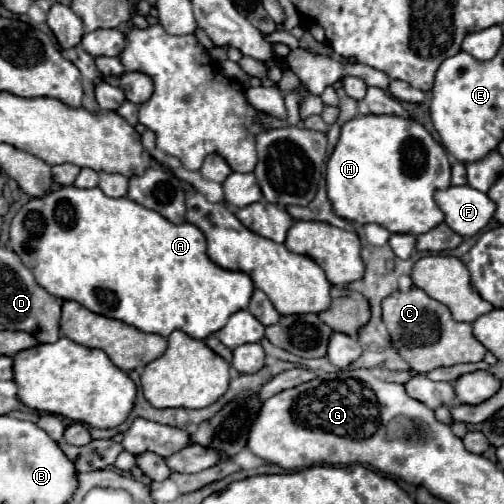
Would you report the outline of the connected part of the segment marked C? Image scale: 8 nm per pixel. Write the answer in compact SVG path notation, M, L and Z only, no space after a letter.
M415 286L409 292L395 292L383 300L383 322L391 334L393 348L419 374L459 362L481 362L487 352L485 346L473 338L471 324L453 320L447 306Z

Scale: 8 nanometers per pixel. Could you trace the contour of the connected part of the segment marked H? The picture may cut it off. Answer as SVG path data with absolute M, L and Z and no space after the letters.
M359 116L341 128L339 142L327 162L327 194L333 210L351 222L379 224L393 234L425 234L439 226L445 216L433 200L437 190L451 186L451 162L441 144L415 120L399 116Z

